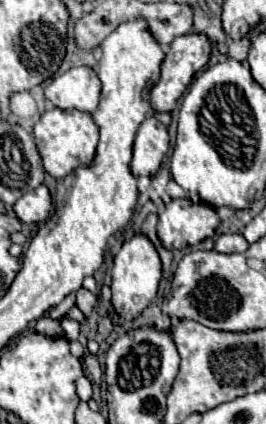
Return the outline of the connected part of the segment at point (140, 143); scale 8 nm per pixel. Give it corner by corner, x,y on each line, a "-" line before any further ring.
146,118
134,140
134,154
130,162
130,170
134,176
154,176
164,160
164,154
170,148
170,136
166,126
156,118

